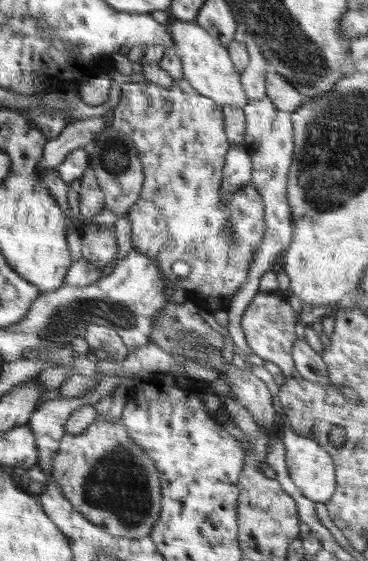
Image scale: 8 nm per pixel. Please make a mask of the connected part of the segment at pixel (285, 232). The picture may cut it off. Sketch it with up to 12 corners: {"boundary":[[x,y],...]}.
{"boundary":[[249,101],[243,146],[264,203],[264,238],[227,309],[235,350],[260,277],[290,247],[292,114]]}

